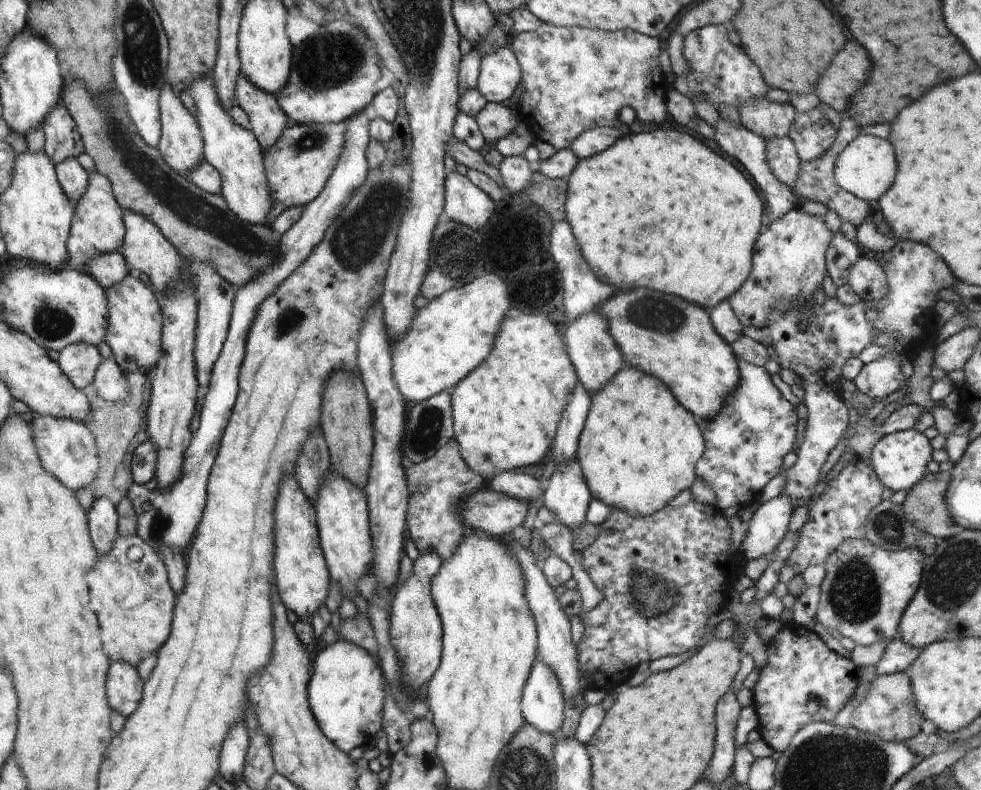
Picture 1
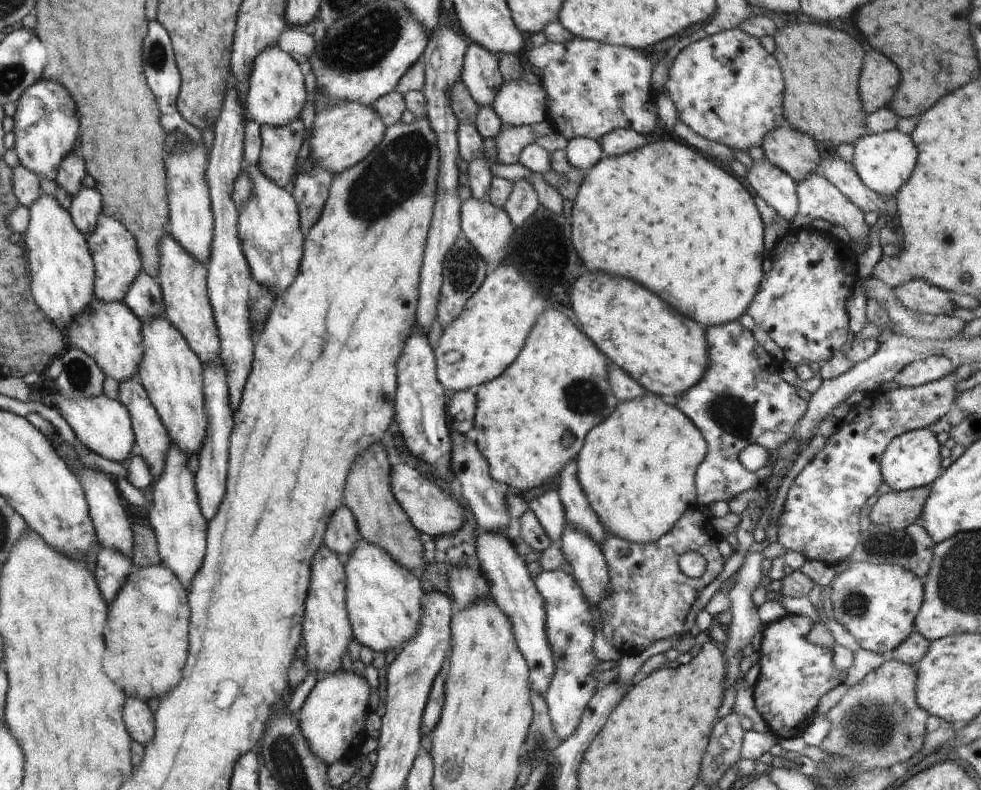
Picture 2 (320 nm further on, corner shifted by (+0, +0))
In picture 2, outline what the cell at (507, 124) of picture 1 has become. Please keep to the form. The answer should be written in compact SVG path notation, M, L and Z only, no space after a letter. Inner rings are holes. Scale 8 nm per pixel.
M543 120L540 124L519 127L504 127L496 138L498 163L511 165L519 162L520 153L525 146L531 145L536 137L556 132L552 124Z

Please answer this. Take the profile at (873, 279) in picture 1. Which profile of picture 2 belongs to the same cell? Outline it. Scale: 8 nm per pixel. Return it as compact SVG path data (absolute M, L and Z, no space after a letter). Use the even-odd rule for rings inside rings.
M914 279L894 290L900 302L915 313L948 315L957 308L950 293L925 280Z

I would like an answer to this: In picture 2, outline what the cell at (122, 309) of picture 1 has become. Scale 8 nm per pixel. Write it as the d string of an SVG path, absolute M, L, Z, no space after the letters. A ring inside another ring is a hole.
M163 316L155 317L147 323L143 323L142 331L144 334L145 354L140 364L137 379L147 389L153 406L170 432L171 442L178 445L189 457L194 453L199 456L200 450L204 446L204 440L208 438L209 426L208 414L205 411L203 361L191 349L191 345L183 337L183 334L178 332L178 329L166 321Z

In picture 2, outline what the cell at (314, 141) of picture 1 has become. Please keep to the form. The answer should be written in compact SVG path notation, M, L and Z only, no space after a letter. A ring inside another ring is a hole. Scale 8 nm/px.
M339 100L316 112L310 140L310 154L335 176L336 173L342 173L366 158L382 142L387 128L374 107Z

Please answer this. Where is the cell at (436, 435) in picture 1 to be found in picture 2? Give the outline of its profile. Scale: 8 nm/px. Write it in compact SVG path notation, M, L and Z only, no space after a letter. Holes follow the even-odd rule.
M474 390L458 391L449 400L447 416L449 426L466 436L472 436L475 430L475 412L477 398Z

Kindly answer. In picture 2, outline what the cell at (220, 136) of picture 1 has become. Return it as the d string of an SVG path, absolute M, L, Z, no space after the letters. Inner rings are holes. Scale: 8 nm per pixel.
M258 166L248 167L246 172L253 180L253 193L239 211L237 229L241 247L253 279L274 295L282 295L296 282L301 270L306 242L302 219L291 192L273 183Z

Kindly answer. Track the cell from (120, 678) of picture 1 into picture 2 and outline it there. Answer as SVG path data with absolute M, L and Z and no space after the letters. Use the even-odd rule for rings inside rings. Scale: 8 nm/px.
M128 698L128 710L124 710L124 718L128 718L128 730L132 730L132 740L146 746L154 738L154 716L146 701L139 698Z

